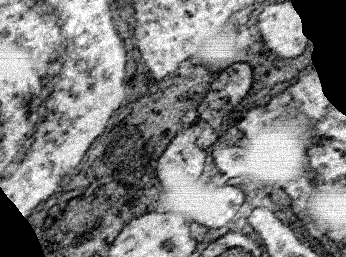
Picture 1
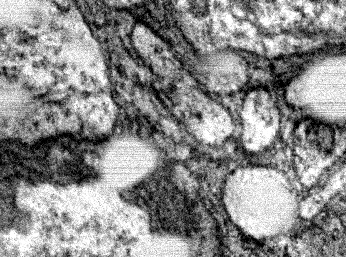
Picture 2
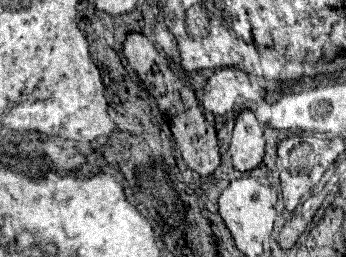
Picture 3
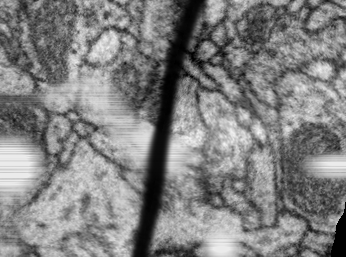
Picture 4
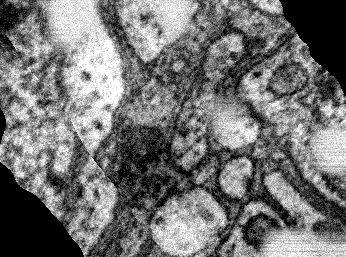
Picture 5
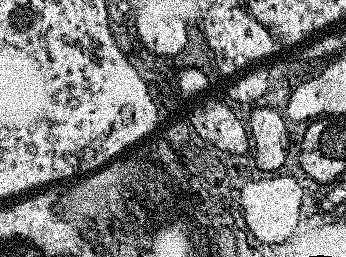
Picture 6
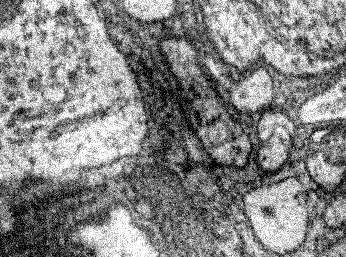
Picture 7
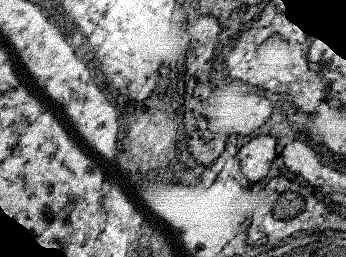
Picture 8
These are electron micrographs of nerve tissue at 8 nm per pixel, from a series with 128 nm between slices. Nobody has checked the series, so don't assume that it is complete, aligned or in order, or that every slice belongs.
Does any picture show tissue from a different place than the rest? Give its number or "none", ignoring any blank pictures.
4

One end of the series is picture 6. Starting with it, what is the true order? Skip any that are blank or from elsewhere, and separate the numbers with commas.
6, 7, 2, 3, 1, 5, 8

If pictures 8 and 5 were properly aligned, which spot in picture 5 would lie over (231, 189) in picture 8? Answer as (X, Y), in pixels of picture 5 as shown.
(212, 195)

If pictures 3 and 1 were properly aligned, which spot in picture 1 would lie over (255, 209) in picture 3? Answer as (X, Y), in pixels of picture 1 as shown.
(150, 255)

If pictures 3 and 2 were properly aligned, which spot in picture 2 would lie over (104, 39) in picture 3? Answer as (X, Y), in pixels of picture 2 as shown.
(106, 24)

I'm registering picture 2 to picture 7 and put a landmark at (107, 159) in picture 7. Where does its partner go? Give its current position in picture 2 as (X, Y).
(87, 154)

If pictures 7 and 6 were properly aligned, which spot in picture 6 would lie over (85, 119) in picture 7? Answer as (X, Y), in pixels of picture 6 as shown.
(91, 132)

